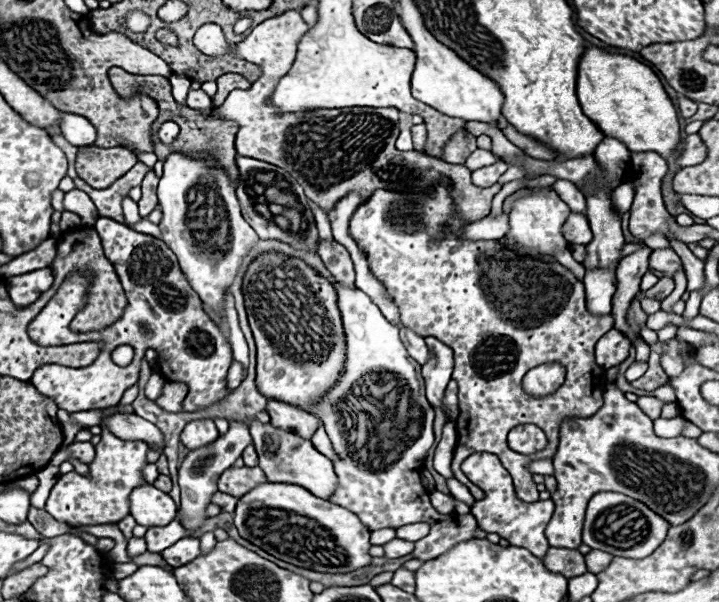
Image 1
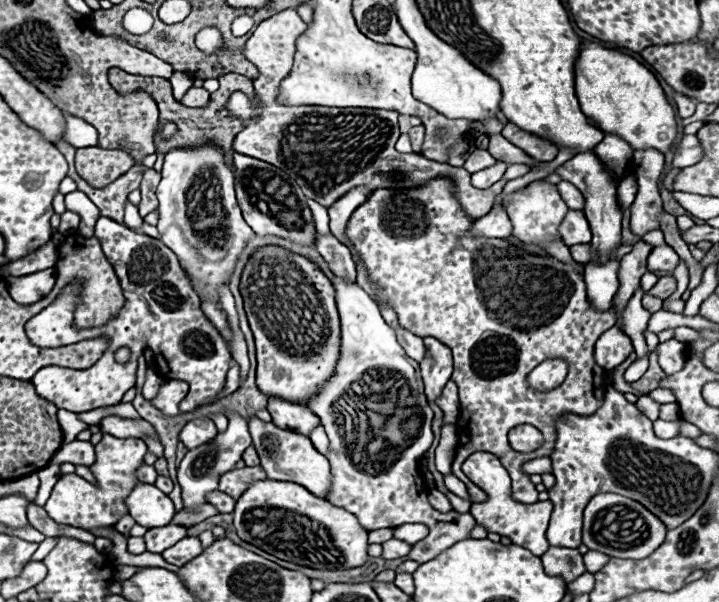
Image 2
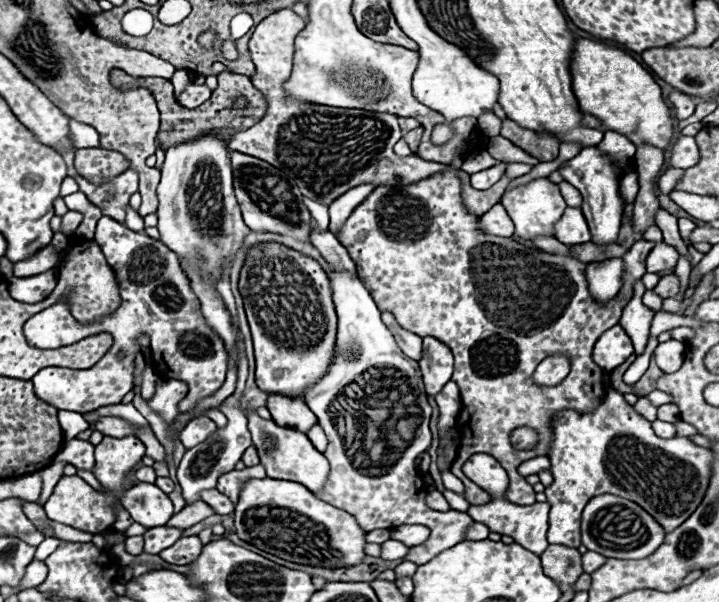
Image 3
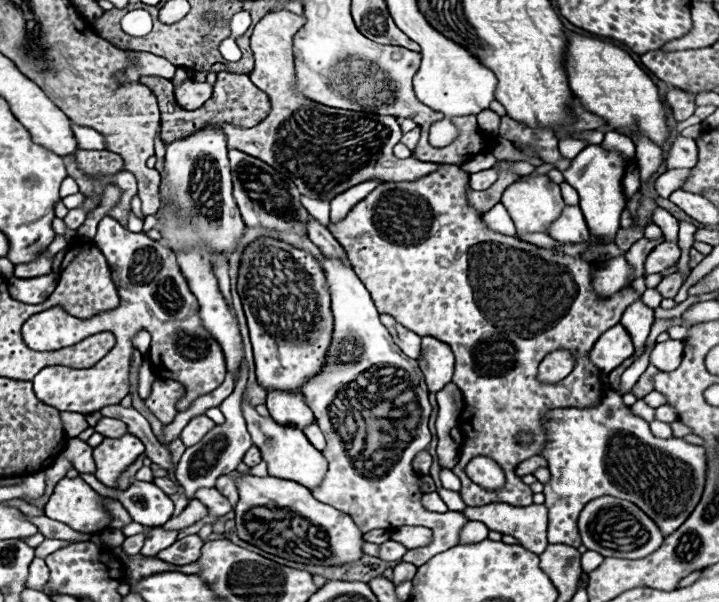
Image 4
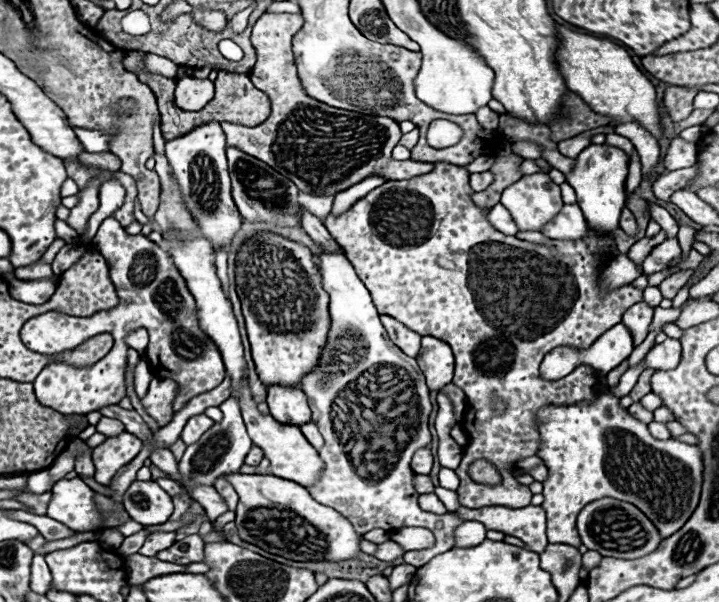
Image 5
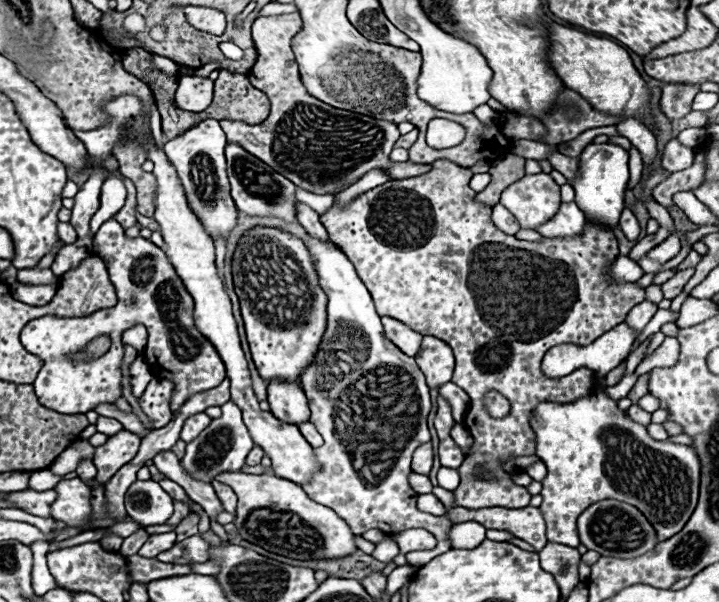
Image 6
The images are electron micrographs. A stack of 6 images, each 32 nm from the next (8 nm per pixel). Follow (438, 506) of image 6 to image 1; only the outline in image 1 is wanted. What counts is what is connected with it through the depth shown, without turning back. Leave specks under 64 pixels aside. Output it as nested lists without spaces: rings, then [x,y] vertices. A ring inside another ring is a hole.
[[[432,490],[432,492],[430,492],[430,502],[432,502],[432,506],[436,508],[436,512],[440,512],[440,514],[454,514],[454,512],[456,512],[456,506],[454,506],[452,496],[442,494],[442,492],[438,492],[438,490]]]

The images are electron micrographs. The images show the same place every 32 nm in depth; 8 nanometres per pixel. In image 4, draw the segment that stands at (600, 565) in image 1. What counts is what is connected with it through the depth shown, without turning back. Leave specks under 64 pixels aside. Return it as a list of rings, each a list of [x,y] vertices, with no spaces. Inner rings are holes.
[[[588,550],[588,552],[582,554],[582,568],[584,568],[586,574],[590,574],[592,570],[596,570],[602,562],[604,562],[604,556],[598,554],[598,552],[590,552]]]

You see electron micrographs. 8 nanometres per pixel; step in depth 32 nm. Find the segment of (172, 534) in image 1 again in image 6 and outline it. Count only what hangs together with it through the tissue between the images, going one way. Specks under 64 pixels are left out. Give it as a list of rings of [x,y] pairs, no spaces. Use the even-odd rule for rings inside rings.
[[[176,532],[152,534],[152,536],[148,538],[148,542],[138,550],[138,554],[140,554],[140,556],[144,556],[144,558],[154,558],[154,556],[158,556],[160,552],[164,552],[164,550],[172,548],[172,546],[174,546],[174,542],[176,542]]]

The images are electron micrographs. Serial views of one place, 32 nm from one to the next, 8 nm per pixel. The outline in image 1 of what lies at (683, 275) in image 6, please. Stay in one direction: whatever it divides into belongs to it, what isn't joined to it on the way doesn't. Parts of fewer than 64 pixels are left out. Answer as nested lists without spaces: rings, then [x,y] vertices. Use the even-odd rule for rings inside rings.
[[[660,278],[656,286],[652,286],[650,290],[644,292],[644,296],[662,302],[662,300],[672,292],[672,290],[674,290],[674,280],[672,280],[672,278]]]

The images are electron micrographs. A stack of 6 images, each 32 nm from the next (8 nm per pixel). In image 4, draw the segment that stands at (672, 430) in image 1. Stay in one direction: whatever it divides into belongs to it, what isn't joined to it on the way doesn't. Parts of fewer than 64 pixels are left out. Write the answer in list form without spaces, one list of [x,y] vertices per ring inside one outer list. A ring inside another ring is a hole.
[[[654,420],[654,422],[650,422],[650,428],[652,428],[654,436],[658,436],[658,438],[672,438],[672,428],[666,422]]]

